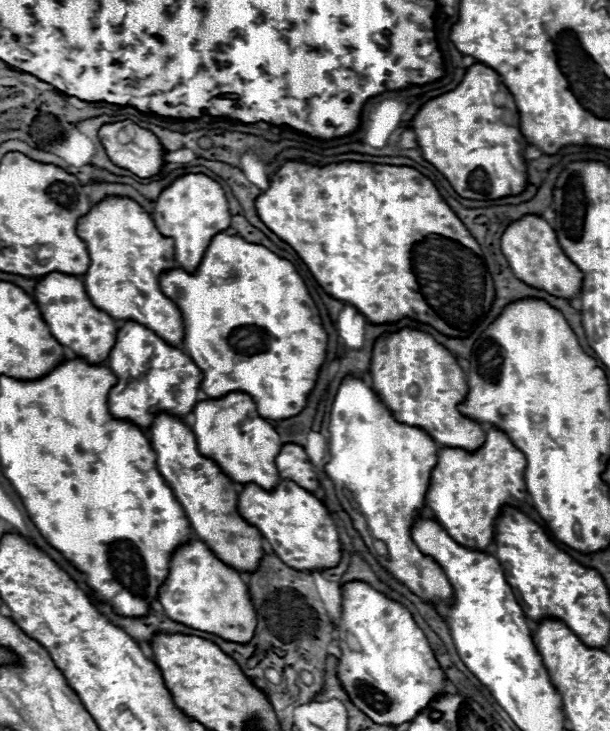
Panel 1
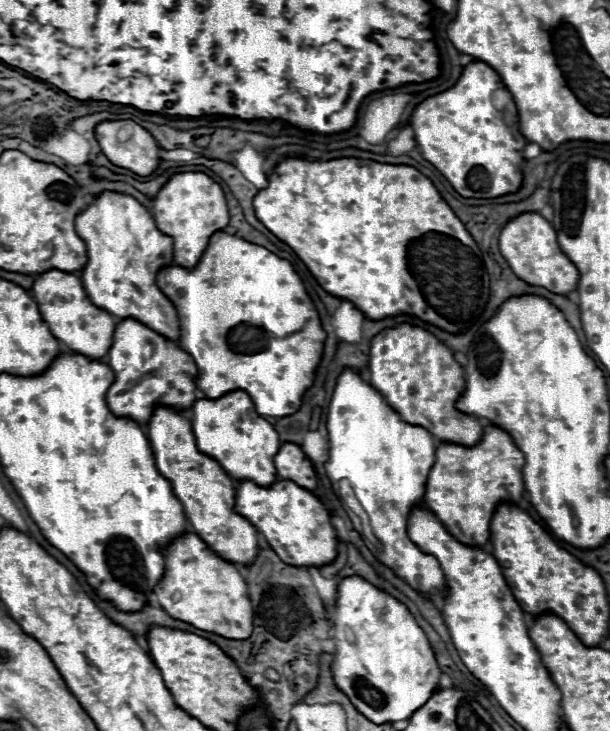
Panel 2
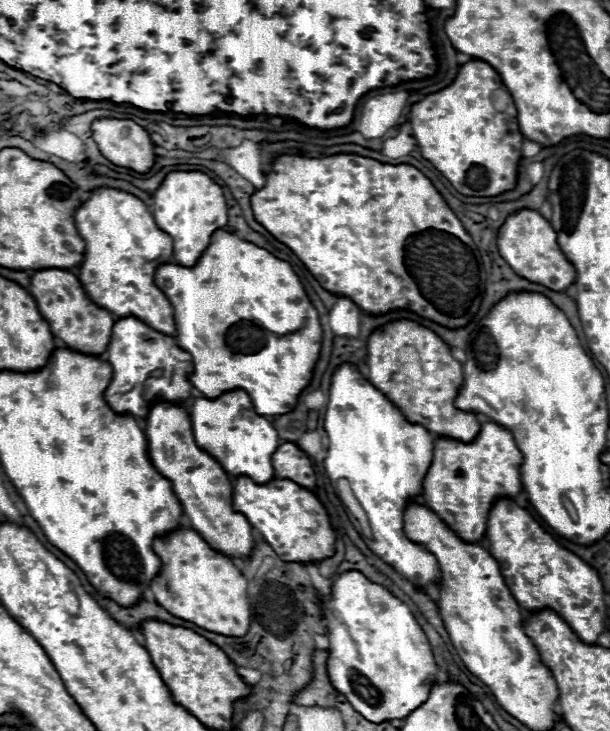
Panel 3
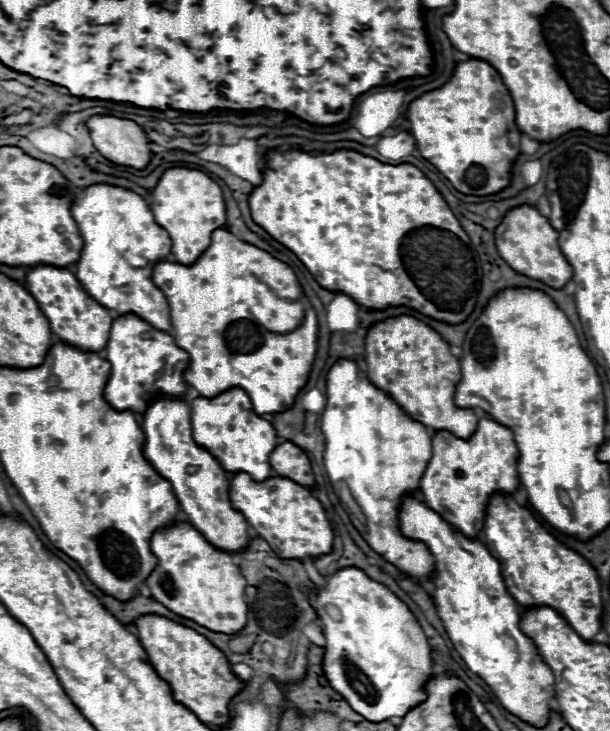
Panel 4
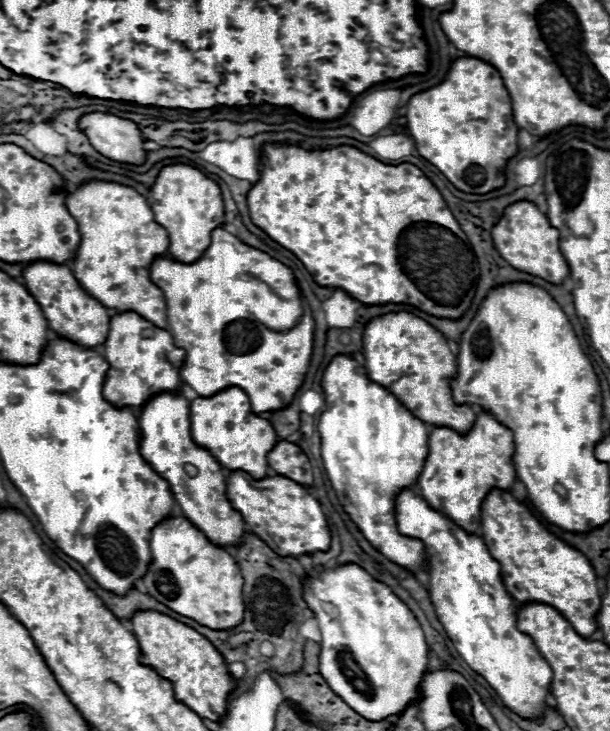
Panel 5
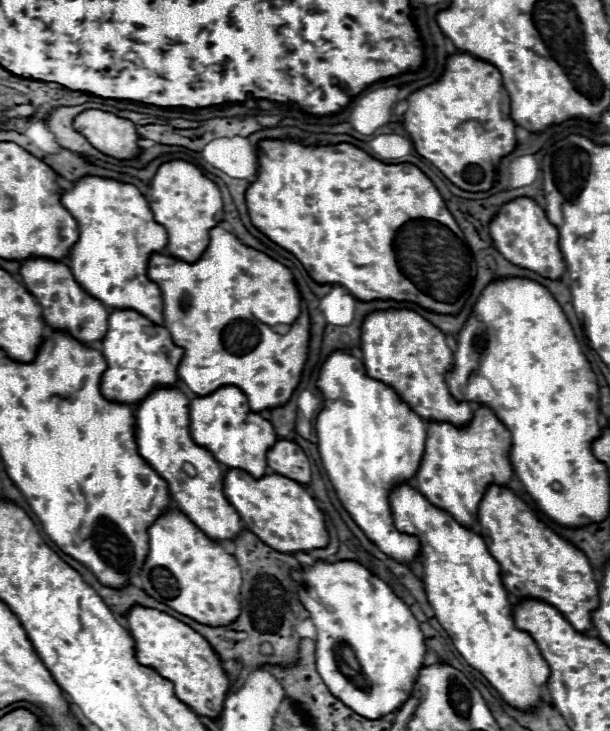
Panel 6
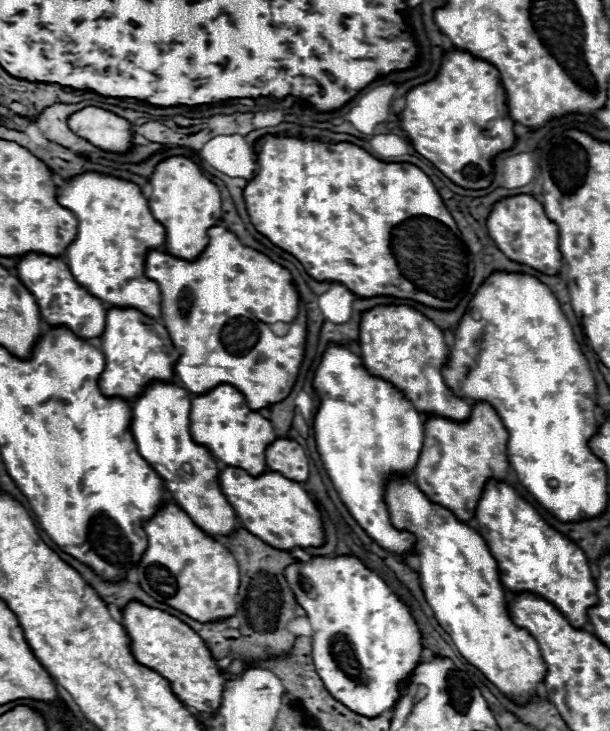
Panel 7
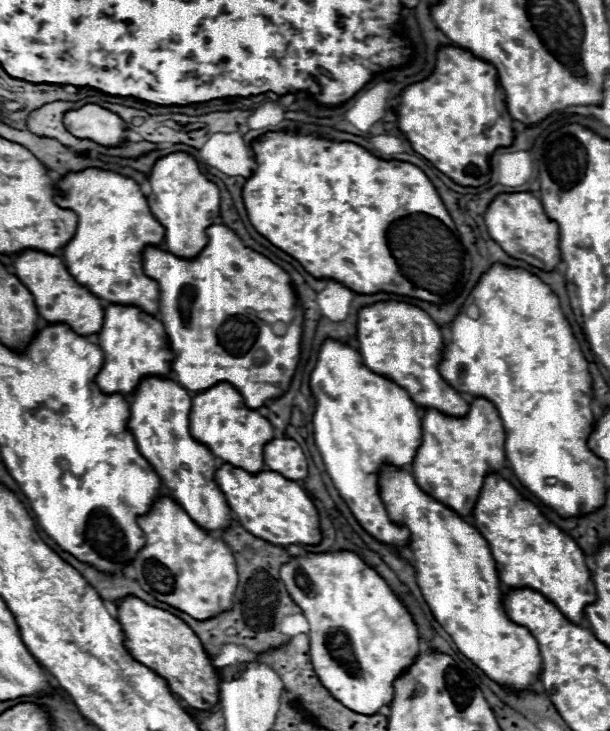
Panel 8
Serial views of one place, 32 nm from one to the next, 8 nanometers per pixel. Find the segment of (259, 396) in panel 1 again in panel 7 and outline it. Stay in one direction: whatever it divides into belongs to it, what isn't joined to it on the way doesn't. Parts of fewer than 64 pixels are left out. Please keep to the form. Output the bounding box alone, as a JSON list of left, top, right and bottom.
[146,226,306,410]

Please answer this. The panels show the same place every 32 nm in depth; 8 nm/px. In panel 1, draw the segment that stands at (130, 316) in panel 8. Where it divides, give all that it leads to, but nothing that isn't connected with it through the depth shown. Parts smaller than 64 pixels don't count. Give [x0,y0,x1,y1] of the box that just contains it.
[108,322,200,432]

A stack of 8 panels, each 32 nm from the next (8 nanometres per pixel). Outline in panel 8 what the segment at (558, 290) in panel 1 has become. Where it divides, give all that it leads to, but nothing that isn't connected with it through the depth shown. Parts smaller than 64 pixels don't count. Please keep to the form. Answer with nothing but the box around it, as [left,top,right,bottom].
[484,192,560,272]

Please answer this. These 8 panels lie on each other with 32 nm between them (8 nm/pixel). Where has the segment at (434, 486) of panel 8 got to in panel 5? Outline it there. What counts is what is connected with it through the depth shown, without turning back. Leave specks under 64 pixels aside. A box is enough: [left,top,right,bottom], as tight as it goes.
[418,410,516,534]

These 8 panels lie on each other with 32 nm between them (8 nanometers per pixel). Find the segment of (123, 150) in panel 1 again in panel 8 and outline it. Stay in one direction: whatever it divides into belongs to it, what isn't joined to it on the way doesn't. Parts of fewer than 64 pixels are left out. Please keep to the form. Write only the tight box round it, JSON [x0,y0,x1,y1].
[64,104,128,148]

